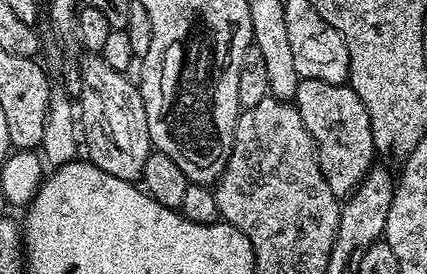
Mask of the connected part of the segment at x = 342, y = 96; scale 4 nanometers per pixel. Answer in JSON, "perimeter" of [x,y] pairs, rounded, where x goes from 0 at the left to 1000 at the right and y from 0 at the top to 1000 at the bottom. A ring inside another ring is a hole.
{"perimeter":[[[705,288],[691,376],[710,431],[710,460],[742,536],[747,606],[756,620],[756,650],[766,650],[766,679],[775,679],[775,708],[794,723],[824,715],[878,599],[869,431],[841,343],[831,343],[815,303],[778,307]]]}

